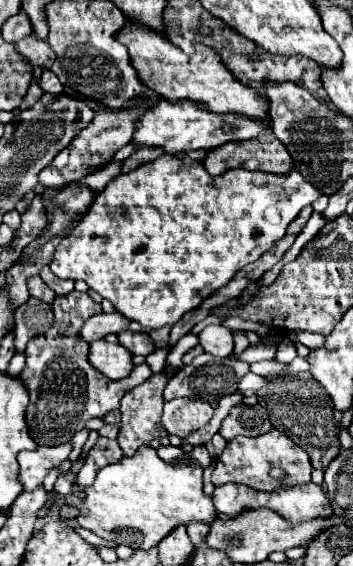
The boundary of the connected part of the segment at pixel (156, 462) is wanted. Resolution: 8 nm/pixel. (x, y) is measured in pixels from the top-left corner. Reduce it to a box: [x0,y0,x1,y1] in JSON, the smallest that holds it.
[66,446,218,550]

